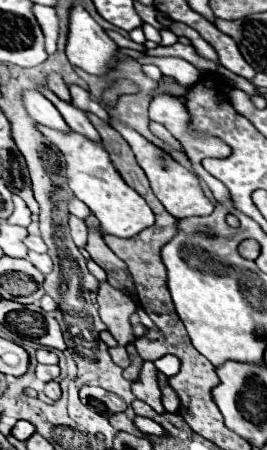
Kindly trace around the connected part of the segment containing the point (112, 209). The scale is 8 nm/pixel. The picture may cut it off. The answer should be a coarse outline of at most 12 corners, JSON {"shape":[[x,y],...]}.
{"shape":[[35,128],[65,156],[69,188],[105,234],[155,224],[105,148],[75,130]]}

